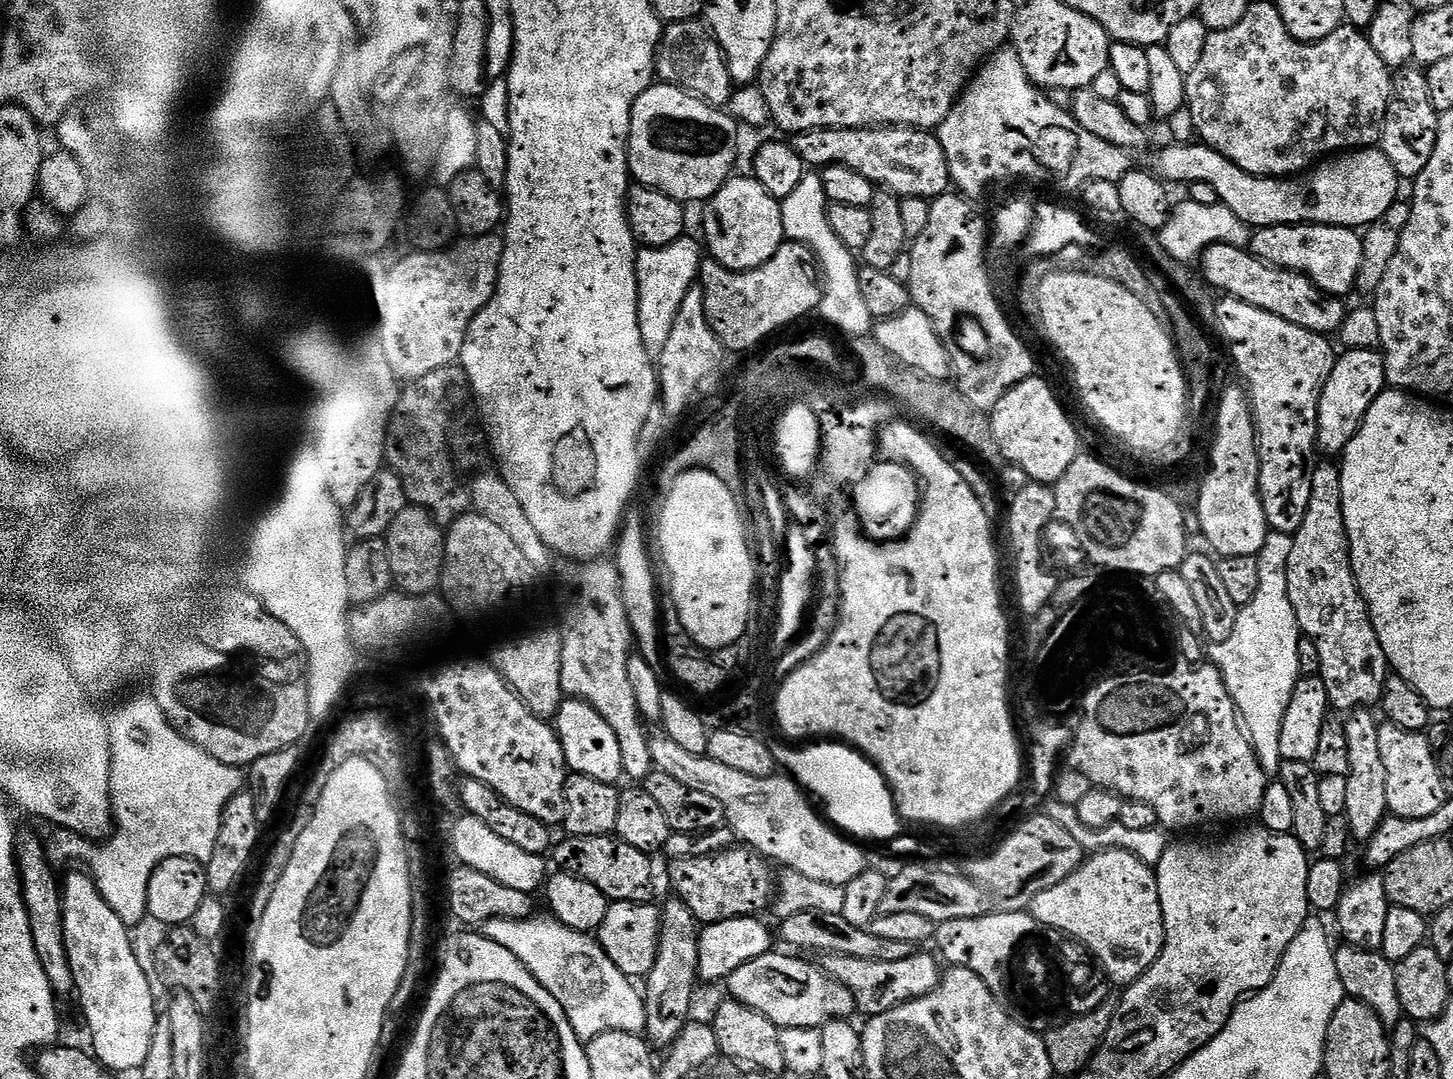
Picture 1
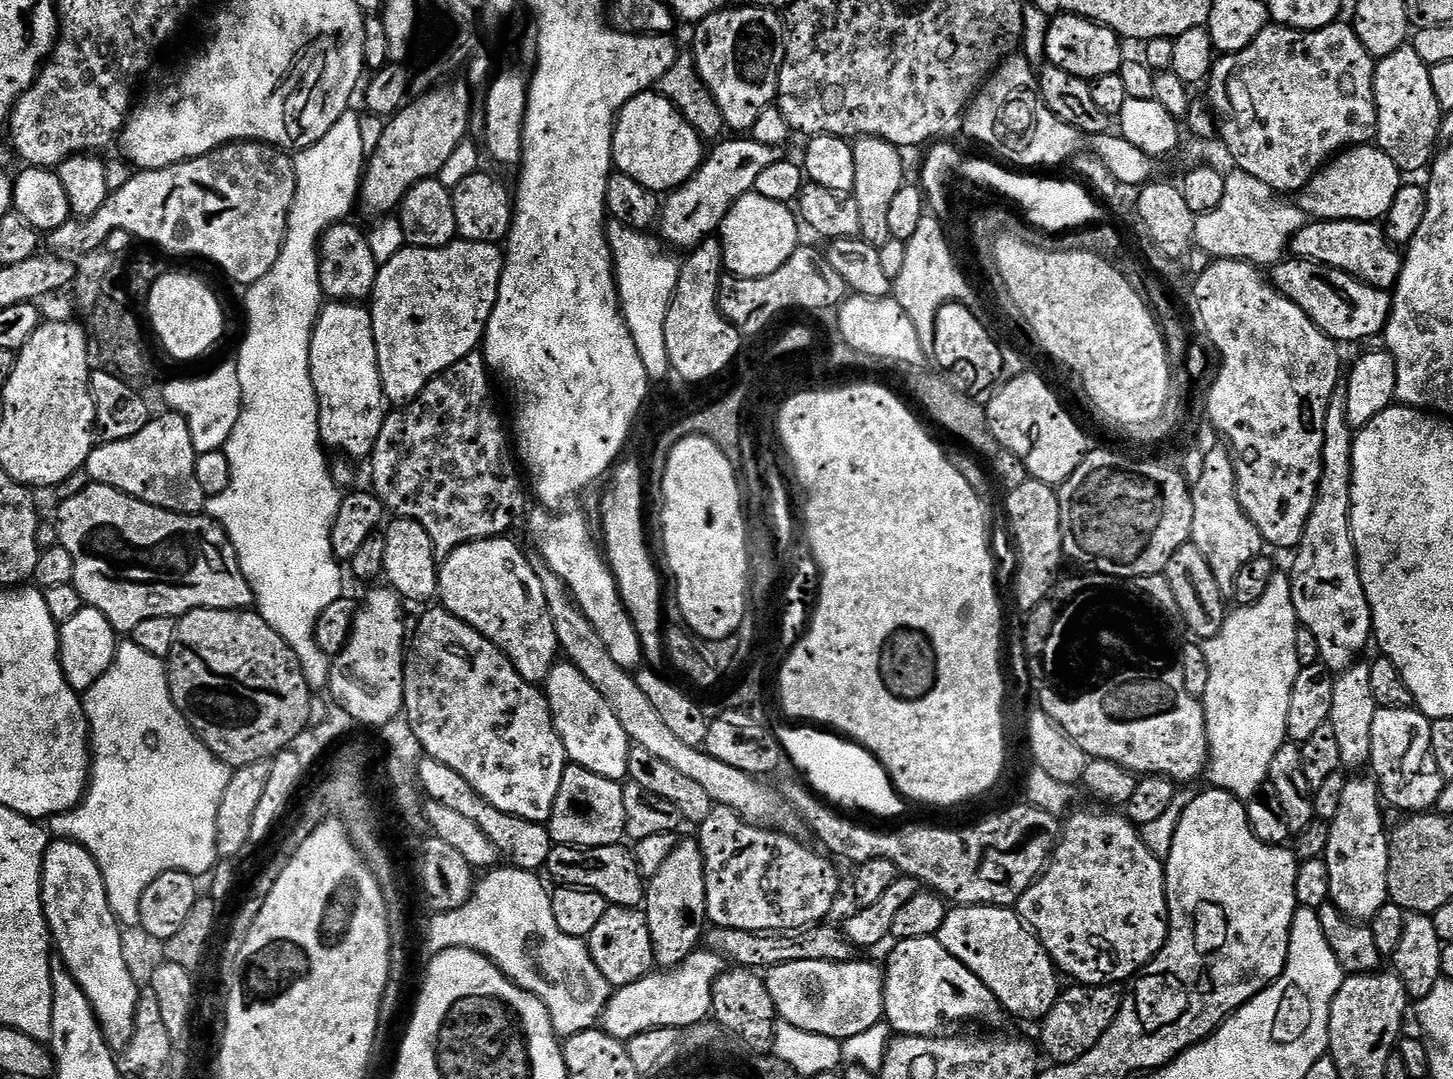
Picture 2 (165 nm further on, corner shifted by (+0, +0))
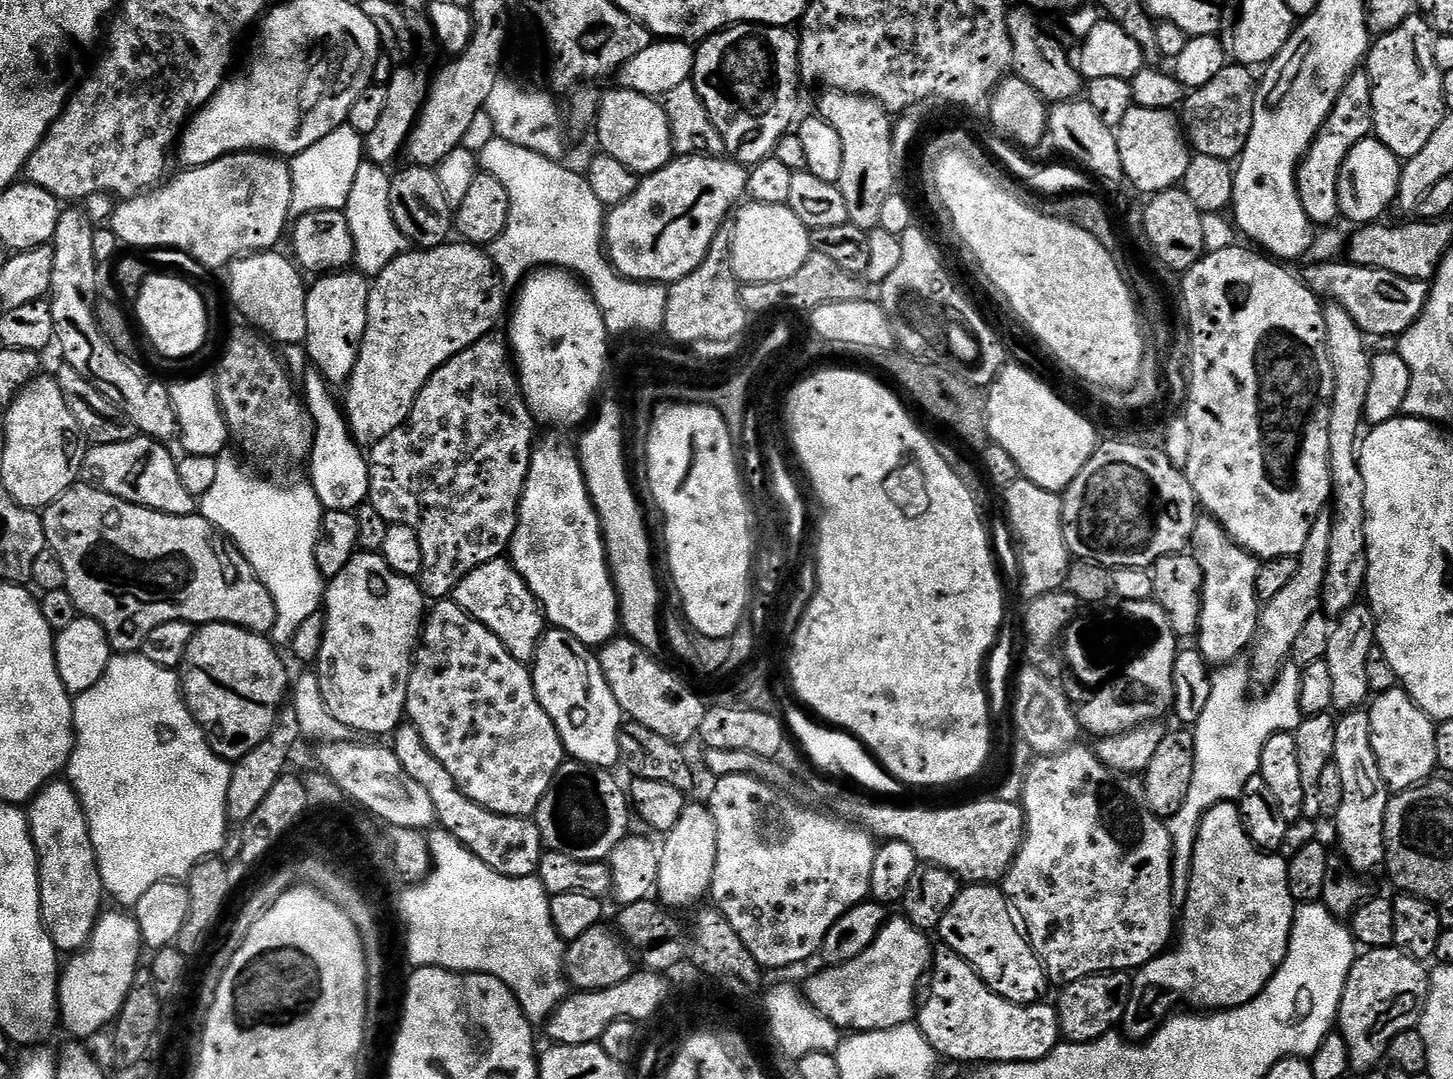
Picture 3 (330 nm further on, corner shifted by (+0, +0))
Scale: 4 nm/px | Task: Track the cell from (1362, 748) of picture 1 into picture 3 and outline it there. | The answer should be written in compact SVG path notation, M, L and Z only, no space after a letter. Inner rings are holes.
M1357 602L1353 604L1331 625L1329 645L1323 660L1326 662L1326 666L1330 666L1330 698L1332 699L1332 708L1337 713L1355 712L1363 709L1369 703L1370 693L1366 686L1366 658L1370 658L1370 650L1375 647L1377 647L1376 623L1374 622L1374 614L1367 603Z

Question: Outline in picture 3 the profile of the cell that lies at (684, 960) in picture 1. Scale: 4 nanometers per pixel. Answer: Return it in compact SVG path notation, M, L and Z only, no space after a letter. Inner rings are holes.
M685 803L682 818L674 822L663 840L658 848L660 861L655 895L665 909L692 908L711 893L714 866L718 862L718 826L714 826L714 814L707 803Z

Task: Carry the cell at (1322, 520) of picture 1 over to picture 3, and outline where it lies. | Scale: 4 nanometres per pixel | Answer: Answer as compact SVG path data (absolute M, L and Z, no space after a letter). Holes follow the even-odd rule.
M1331 302L1324 304L1324 325L1328 361L1334 374L1332 405L1328 419L1330 438L1330 474L1332 475L1332 498L1330 515L1332 533L1328 550L1328 569L1322 591L1322 608L1329 617L1339 618L1347 608L1357 603L1366 584L1368 562L1364 554L1364 483L1358 459L1358 441L1364 424L1366 389L1370 386L1372 356L1368 352L1369 341L1360 327L1342 310L1342 306Z

